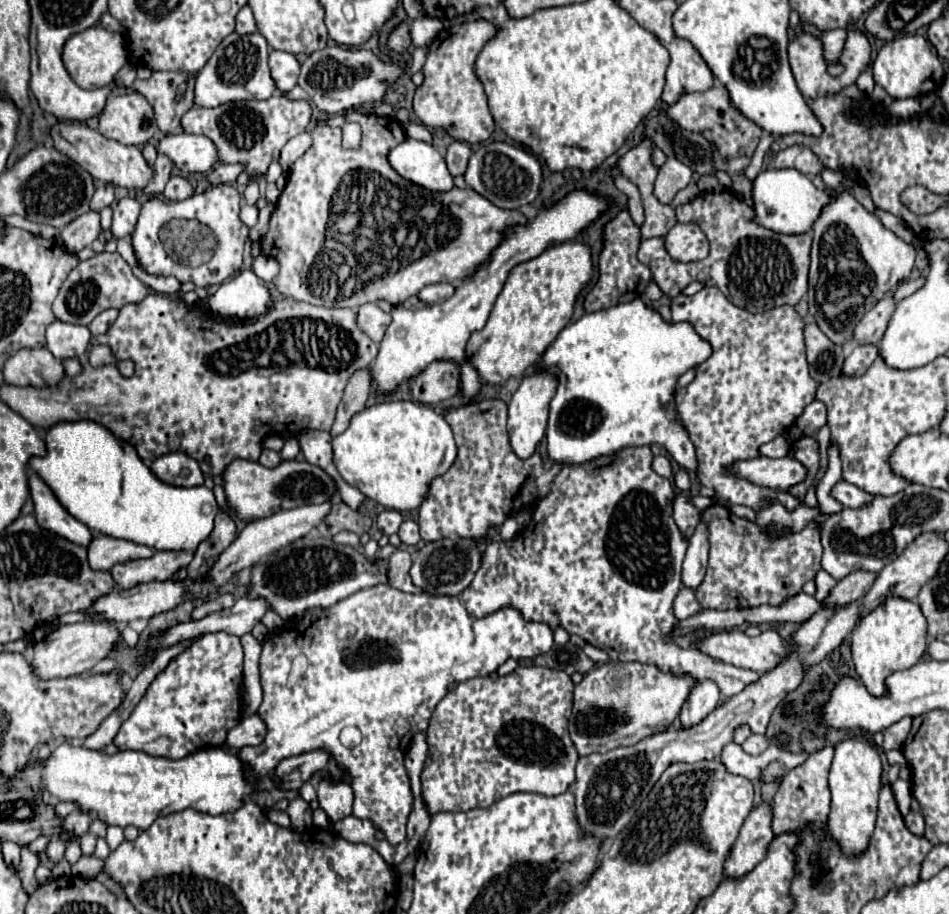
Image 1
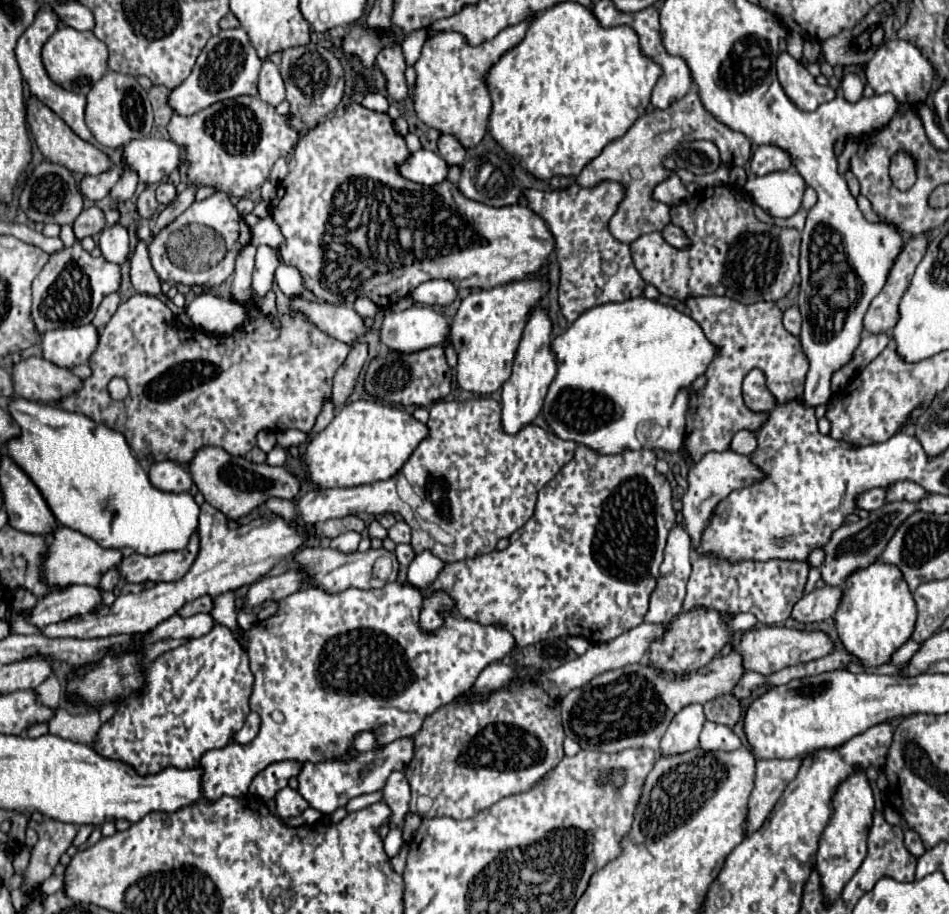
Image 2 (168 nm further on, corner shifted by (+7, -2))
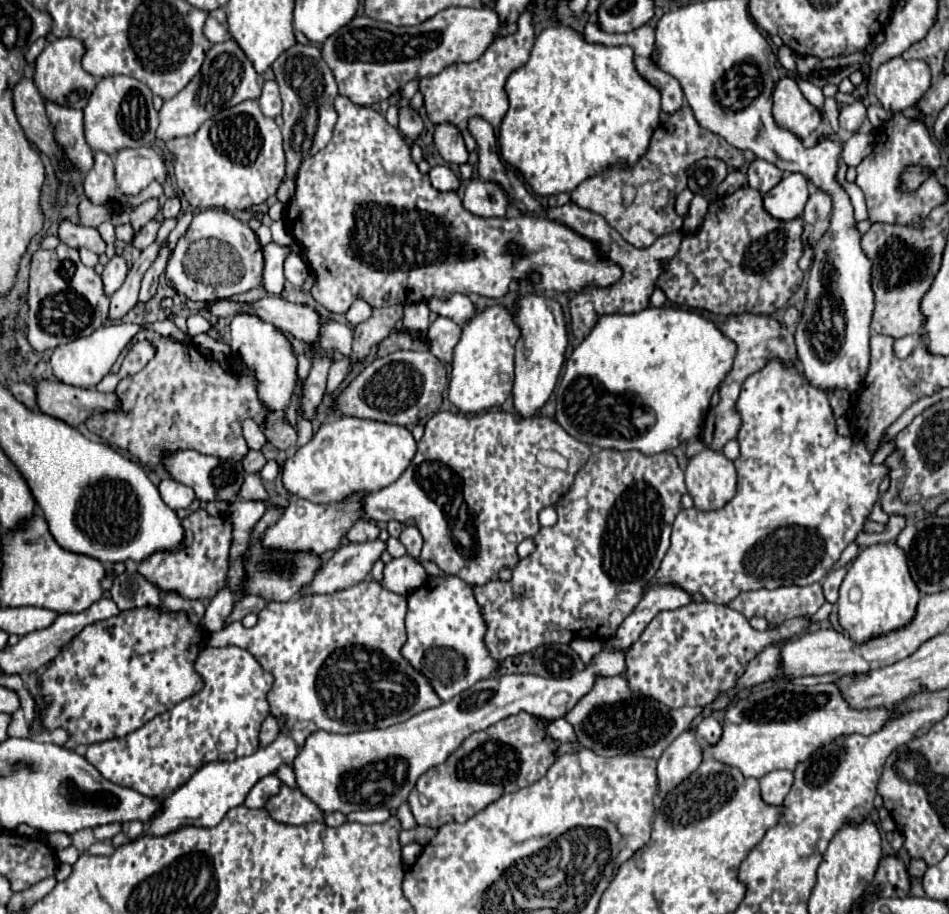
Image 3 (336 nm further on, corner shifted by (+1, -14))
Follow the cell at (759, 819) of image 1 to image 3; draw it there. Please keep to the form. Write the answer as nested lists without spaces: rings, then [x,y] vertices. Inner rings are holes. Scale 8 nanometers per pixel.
[[[772,770],[772,774],[766,774],[764,778],[760,778],[762,798],[768,804],[782,804],[790,786],[792,786],[790,770]]]

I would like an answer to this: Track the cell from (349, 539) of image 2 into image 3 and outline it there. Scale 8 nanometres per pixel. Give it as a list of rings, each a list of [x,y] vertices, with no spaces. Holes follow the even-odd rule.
[[[380,538],[362,544],[348,544],[340,546],[336,554],[322,566],[316,574],[312,584],[302,590],[306,594],[332,594],[336,590],[344,590],[362,582],[376,560],[380,560],[382,552],[386,550],[386,542]]]

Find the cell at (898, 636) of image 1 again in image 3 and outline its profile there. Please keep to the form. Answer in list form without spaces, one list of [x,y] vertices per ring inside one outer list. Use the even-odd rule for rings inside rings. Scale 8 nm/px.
[[[896,542],[874,544],[874,546],[862,548],[860,554],[848,566],[848,572],[840,586],[838,620],[844,632],[854,642],[860,644],[864,640],[870,640],[870,638],[888,634],[890,630],[898,630],[906,626],[914,618],[918,600],[920,600],[920,592],[916,582],[910,576],[904,550],[900,550]],[[852,588],[860,590],[858,600],[852,600],[850,596]]]

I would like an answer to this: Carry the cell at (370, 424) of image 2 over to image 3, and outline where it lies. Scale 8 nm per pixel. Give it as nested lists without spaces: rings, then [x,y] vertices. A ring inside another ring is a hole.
[[[352,416],[322,424],[308,444],[286,458],[282,466],[284,488],[304,500],[328,504],[356,492],[374,492],[400,478],[416,454],[416,442],[408,428]]]

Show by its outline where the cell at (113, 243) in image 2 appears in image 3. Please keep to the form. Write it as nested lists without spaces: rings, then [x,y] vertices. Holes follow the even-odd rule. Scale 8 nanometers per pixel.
[[[114,256],[108,266],[104,268],[102,272],[102,284],[104,284],[104,292],[108,296],[112,296],[122,284],[124,284],[124,278],[128,274],[128,268],[126,268],[126,262],[122,256]]]

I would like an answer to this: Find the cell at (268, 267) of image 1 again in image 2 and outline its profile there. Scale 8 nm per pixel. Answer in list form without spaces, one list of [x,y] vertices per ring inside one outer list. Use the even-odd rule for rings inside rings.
[[[280,264],[276,268],[276,284],[280,286],[280,290],[286,294],[286,296],[300,296],[304,286],[302,286],[302,278],[300,278],[300,272],[294,268],[294,266],[286,266],[286,264]]]

